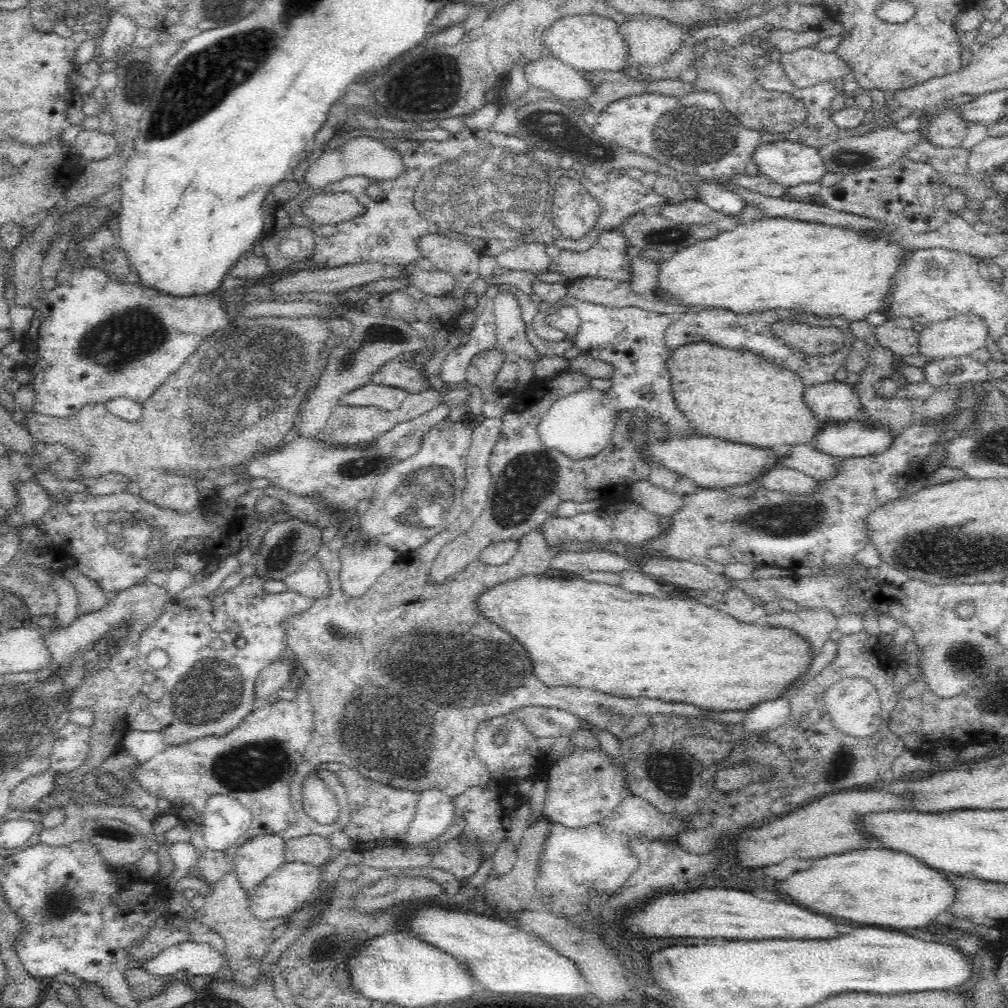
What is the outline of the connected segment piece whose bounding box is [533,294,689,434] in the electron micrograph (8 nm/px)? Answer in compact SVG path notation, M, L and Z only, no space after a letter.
M566 294L555 303L549 303L549 308L536 313L533 318L533 329L538 336L543 339L554 336L556 340L556 328L546 324L544 317L563 306L576 308L581 320L571 346L579 348L579 354L609 362L614 367L612 386L608 391L602 392L602 403L608 407L608 414L615 414L620 410L632 411L633 408L638 407L646 410L650 417L669 426L672 434L686 432L689 420L684 418L684 414L675 403L671 377L667 369L667 360L671 352L666 346L664 334L673 322L670 316L634 306L616 308L582 302Z

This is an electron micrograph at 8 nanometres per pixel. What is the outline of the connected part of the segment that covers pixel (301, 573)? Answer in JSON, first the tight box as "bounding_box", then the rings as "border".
{"bounding_box":[283,556,330,599],"border":[[[316,556],[309,558],[300,570],[290,574],[290,576],[286,576],[283,582],[288,591],[298,592],[301,596],[317,599],[330,594],[330,580],[328,579],[328,574]]]}

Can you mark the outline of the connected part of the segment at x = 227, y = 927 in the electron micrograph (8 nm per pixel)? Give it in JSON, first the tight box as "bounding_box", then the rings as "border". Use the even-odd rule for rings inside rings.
{"bounding_box":[195,870,285,988],"border":[[[234,870],[210,885],[213,890],[208,896],[205,896],[205,904],[196,911],[195,919],[209,926],[225,940],[225,954],[232,970],[232,978],[237,983],[251,988],[257,983],[257,978],[262,972],[260,970],[261,960],[274,940],[272,930],[276,926],[284,924],[285,920],[283,917],[270,918],[267,921],[257,919],[250,910],[248,894],[240,886]]]}

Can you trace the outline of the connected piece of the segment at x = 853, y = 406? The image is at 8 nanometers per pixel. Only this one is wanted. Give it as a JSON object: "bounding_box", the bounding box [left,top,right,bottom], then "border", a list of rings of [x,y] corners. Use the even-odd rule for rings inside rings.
{"bounding_box":[803,381,861,422],"border":[[[837,381],[806,385],[803,399],[818,420],[847,422],[855,419],[861,410],[860,397],[855,388],[854,385]]]}

